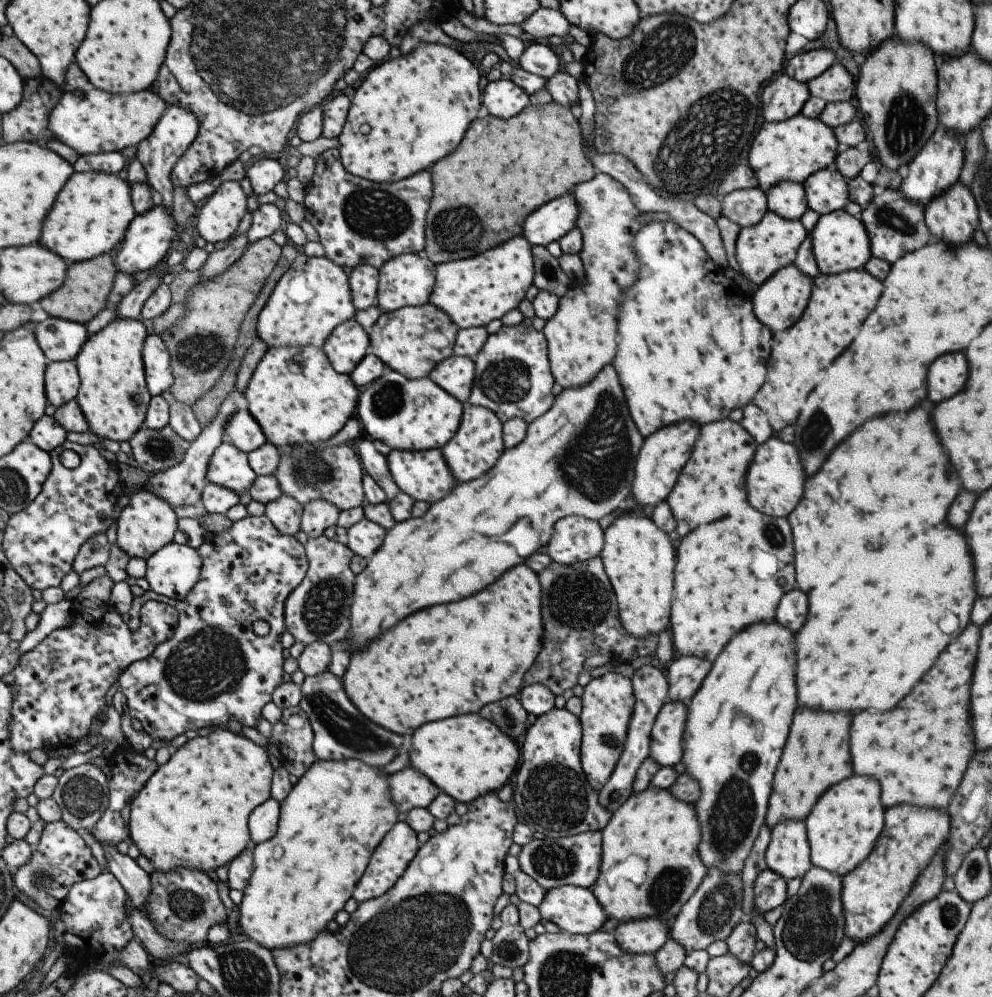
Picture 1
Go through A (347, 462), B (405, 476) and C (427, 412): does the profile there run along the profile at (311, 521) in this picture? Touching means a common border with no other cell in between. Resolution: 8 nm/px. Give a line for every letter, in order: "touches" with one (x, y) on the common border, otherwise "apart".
A: touches (325, 501)
B: apart
C: apart

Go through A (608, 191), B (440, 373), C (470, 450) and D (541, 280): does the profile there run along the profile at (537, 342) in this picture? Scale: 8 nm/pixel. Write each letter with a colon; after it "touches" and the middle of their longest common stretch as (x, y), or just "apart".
A: touches (546, 357)
B: touches (472, 380)
C: touches (486, 409)
D: apart

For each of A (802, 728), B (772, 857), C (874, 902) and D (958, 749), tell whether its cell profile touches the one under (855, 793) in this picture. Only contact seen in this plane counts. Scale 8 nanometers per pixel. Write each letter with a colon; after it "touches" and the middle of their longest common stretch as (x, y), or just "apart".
A: touches (822, 794)
B: touches (806, 842)
C: touches (871, 849)
D: touches (878, 785)

